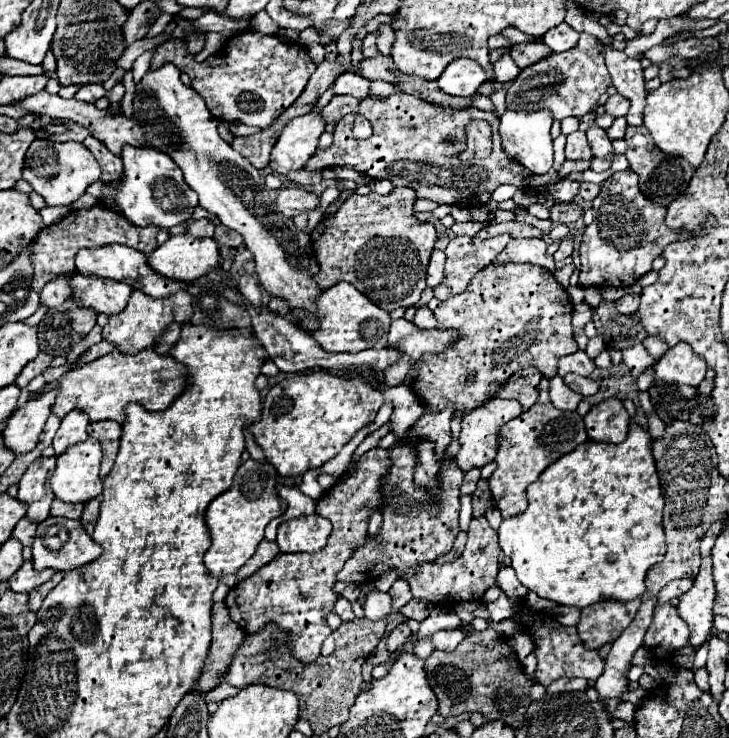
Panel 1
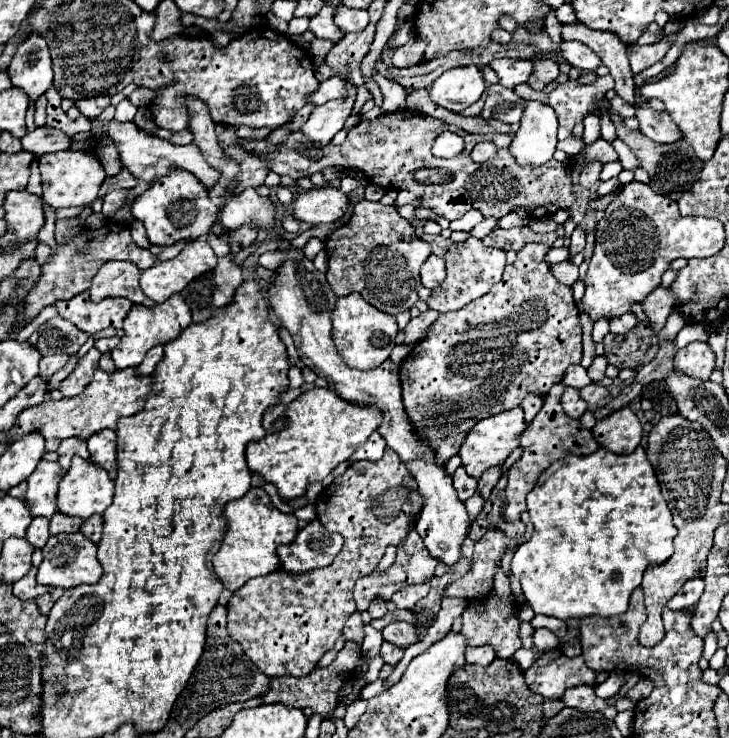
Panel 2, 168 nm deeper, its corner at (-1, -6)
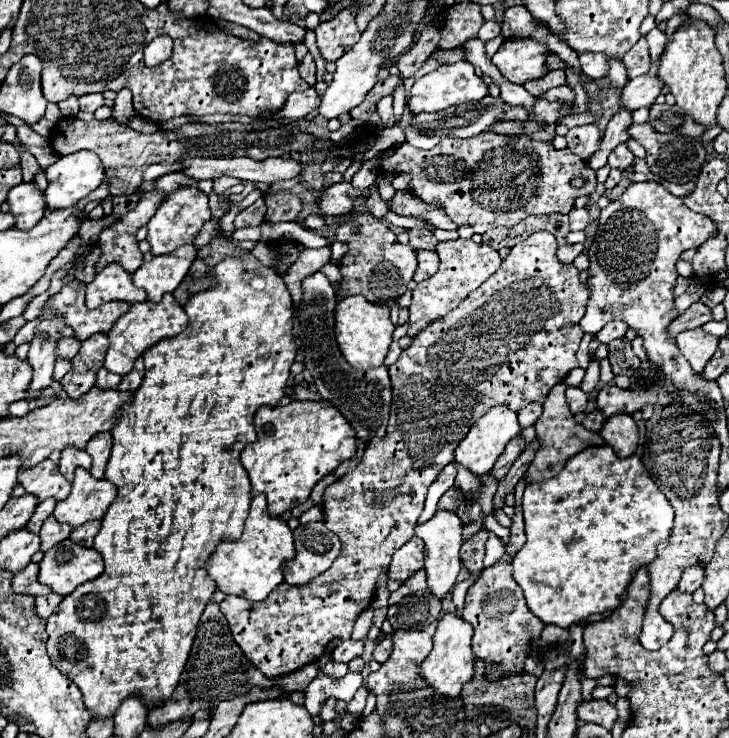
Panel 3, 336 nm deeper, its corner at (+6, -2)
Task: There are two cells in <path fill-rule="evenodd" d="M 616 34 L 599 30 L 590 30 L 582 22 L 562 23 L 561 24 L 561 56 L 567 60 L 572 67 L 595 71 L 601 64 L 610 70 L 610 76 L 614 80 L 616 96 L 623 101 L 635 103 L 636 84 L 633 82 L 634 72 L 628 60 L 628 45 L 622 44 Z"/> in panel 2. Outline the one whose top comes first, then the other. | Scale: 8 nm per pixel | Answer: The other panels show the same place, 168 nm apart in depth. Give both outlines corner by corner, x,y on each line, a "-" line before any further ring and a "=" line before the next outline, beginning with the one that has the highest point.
579,21
561,24
561,40
575,40
591,48
602,64
609,68
616,96
625,102
635,103
636,84
633,82
634,72
628,60
628,45
622,44
619,39
612,32
590,30
=
562,41
561,56
567,60
572,67
595,71
601,66
599,56
583,43
571,41

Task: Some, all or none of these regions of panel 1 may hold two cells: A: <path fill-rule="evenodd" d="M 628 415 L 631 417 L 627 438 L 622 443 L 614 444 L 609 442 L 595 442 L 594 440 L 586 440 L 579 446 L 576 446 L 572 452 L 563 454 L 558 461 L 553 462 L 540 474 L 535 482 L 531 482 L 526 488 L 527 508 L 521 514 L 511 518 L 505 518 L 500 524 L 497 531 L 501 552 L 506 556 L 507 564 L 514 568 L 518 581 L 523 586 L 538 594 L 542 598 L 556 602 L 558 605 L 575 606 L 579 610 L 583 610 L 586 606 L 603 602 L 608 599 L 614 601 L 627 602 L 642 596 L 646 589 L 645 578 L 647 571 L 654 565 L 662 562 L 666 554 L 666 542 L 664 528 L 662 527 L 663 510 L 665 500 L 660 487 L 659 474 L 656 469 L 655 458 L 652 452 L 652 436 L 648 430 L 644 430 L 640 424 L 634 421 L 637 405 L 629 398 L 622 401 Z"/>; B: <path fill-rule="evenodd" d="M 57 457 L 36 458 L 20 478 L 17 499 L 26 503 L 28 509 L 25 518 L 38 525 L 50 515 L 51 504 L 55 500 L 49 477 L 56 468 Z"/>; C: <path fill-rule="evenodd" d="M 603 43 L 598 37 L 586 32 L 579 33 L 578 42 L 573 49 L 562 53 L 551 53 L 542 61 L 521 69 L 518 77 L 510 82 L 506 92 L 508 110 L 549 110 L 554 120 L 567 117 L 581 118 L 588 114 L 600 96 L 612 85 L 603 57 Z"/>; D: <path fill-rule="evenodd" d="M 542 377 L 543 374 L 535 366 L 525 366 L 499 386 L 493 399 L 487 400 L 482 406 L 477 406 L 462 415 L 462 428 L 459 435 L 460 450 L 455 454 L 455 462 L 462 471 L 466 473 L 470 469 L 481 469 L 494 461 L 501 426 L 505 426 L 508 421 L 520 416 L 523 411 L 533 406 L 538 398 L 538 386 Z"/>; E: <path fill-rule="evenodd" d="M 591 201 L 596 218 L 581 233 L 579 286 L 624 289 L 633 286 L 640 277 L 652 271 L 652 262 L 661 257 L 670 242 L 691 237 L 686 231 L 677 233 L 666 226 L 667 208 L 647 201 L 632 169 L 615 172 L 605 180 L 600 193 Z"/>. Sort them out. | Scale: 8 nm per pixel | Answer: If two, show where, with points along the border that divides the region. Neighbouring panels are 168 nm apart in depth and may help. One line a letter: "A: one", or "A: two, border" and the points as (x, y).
A: one
B: one
C: one
D: two, border (496, 396), (516, 400), (523, 410)
E: one

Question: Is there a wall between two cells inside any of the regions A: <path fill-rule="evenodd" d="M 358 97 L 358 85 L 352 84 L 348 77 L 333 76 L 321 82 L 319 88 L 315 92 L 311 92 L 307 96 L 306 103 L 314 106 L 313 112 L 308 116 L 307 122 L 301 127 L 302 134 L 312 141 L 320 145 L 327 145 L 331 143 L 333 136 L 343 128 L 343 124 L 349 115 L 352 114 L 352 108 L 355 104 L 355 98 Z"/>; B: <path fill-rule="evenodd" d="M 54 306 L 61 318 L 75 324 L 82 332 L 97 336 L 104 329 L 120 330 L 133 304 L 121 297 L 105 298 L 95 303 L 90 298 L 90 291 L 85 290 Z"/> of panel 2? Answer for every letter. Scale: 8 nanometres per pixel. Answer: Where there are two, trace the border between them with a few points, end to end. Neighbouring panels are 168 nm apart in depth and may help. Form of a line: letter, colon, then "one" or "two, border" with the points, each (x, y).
A: two, border (343, 78), (348, 89), (346, 93), (340, 98), (329, 100), (314, 107)
B: one

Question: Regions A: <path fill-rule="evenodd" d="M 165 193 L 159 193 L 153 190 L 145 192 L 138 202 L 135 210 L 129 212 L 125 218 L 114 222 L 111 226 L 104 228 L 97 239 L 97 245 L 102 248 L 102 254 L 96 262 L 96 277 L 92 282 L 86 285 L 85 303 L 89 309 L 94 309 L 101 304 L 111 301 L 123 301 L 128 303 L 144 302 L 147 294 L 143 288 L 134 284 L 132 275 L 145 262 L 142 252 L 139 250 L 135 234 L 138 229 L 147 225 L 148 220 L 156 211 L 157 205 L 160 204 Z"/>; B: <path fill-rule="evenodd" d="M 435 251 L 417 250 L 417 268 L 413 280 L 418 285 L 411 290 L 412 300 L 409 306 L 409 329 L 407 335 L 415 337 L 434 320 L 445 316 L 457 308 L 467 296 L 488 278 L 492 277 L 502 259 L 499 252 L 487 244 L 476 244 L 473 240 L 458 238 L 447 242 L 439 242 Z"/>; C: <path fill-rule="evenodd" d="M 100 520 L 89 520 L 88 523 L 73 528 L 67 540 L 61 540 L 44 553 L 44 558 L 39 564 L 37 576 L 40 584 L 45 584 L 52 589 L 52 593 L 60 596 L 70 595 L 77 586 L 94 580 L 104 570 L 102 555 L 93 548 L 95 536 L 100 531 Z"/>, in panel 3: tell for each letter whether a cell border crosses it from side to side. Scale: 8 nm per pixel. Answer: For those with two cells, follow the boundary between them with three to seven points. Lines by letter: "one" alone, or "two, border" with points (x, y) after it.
A: two, border (97, 272), (111, 261), (116, 261), (130, 274)
B: two, border (436, 251), (438, 256), (437, 272), (418, 283)
C: two, border (69, 536), (77, 543), (86, 547), (92, 547)

